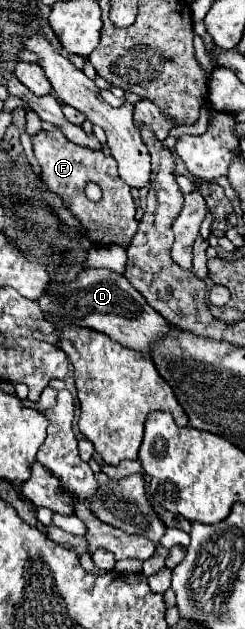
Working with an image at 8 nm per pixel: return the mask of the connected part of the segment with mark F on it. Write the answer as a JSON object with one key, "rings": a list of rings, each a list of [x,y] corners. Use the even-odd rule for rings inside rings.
{"rings":[[[40,130],[32,136],[34,156],[42,168],[42,182],[54,194],[58,194],[64,206],[78,218],[84,236],[88,236],[94,244],[116,244],[122,248],[130,246],[138,230],[138,222],[134,218],[136,206],[130,194],[130,186],[120,178],[116,162],[112,156],[104,156],[102,150],[90,150],[86,146],[78,146],[70,142],[60,130]],[[88,180],[94,180],[102,186],[102,200],[90,202],[84,194],[84,186]]]}

